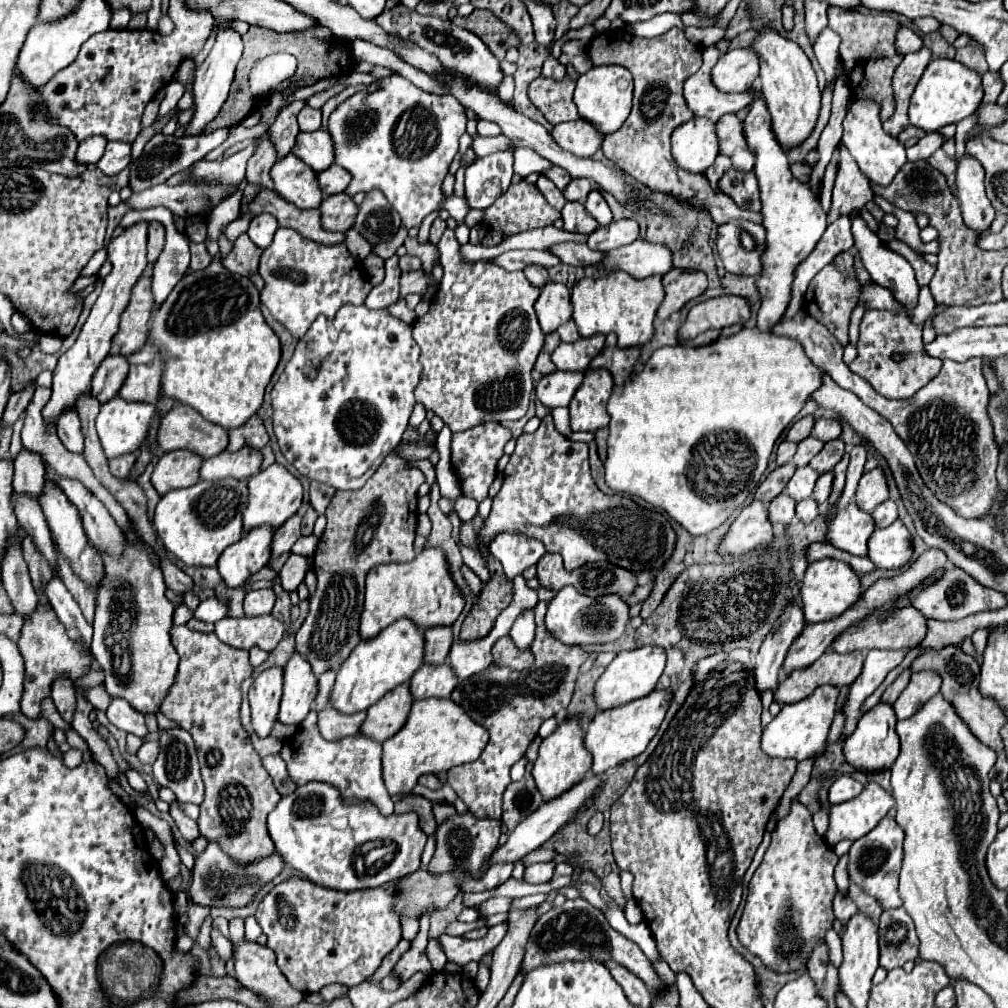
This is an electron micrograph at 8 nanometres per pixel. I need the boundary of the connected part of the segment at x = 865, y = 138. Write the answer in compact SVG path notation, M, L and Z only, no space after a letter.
M852 101L848 105L848 113L844 119L844 135L842 135L842 145L848 149L848 153L854 157L858 163L860 171L876 185L890 185L894 175L900 171L900 167L906 163L906 147L890 137L882 129L882 121L878 117L880 109L872 101Z

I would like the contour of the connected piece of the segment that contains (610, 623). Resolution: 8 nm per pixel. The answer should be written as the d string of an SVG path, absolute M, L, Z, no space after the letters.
M572 585L560 589L556 597L548 603L546 613L546 629L558 641L566 645L586 647L586 645L604 645L622 637L626 625L630 621L630 605L620 595L604 595L604 597L588 597L578 593Z

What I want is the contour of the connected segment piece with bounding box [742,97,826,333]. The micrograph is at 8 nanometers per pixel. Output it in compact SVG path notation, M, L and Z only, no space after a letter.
M762 97L750 103L750 111L744 125L744 139L756 159L754 173L760 183L760 199L762 199L762 225L766 227L766 253L764 253L764 269L758 277L756 285L762 295L762 307L758 313L758 329L762 333L770 333L772 327L780 321L790 301L790 285L794 279L796 265L806 259L806 255L814 249L818 239L826 229L826 213L808 185L800 183L790 173L790 163L782 145L778 143L772 127L770 113Z

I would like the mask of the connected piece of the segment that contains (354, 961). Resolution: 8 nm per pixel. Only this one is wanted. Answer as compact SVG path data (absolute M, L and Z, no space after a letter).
M290 875L286 881L278 883L258 905L256 921L260 923L262 931L268 937L266 947L270 947L276 953L276 961L284 977L290 981L290 985L304 995L316 993L326 985L342 983L348 987L354 987L362 983L368 975L372 975L382 959L398 945L402 939L400 921L392 913L392 893L384 887L374 889L358 889L352 893L332 891L326 887L320 887L308 879L300 879L296 875Z

